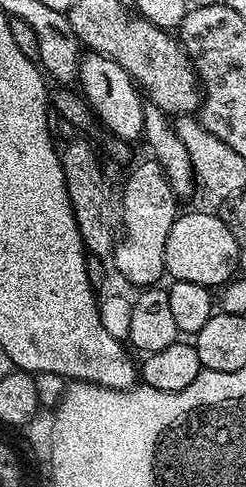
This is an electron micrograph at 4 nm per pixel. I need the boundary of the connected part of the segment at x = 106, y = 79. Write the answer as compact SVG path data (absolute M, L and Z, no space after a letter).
M85 52L81 55L77 73L80 93L88 102L96 121L102 122L110 130L114 139L126 144L140 139L144 132L143 94L133 78L113 59L97 53Z

